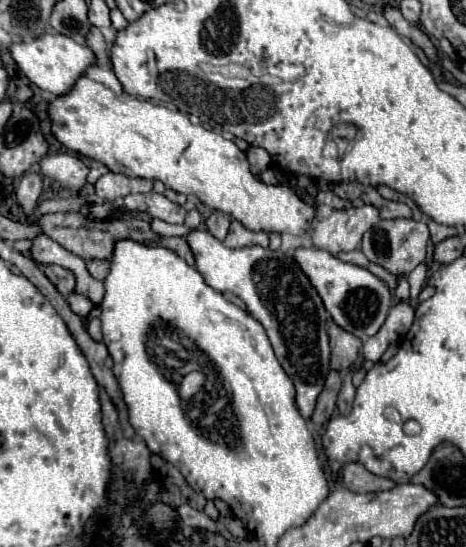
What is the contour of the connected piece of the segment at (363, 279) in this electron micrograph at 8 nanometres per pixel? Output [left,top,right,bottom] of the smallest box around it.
[293,248,391,338]

